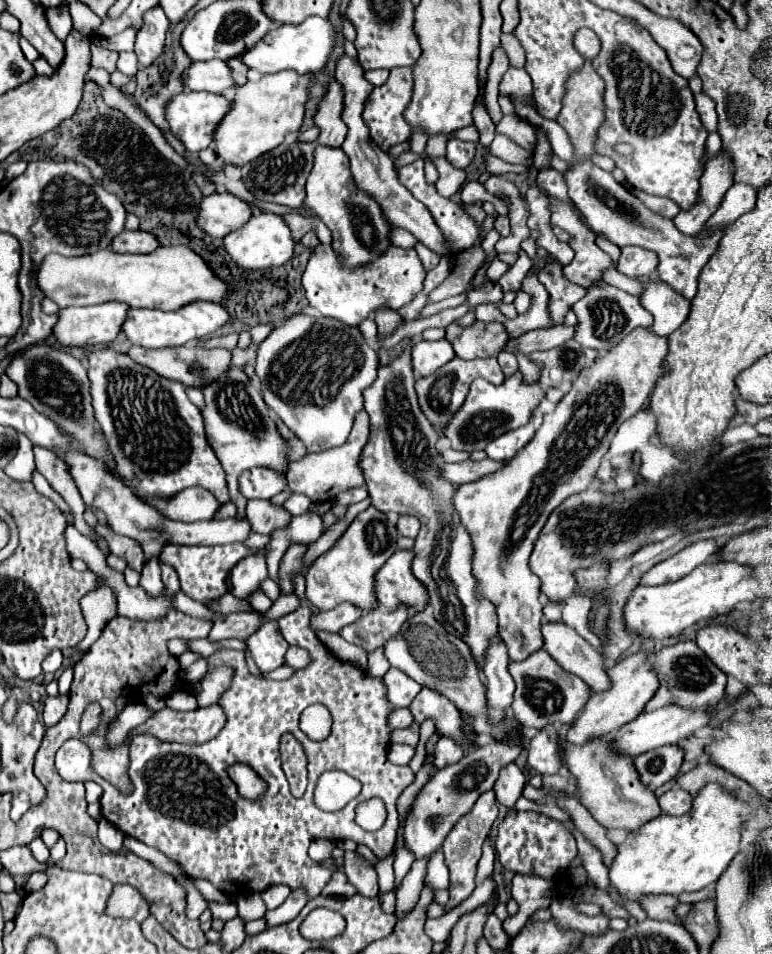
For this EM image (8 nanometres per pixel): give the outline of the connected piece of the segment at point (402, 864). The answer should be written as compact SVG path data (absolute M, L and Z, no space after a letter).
M400 828L400 836L398 836L398 848L396 848L396 862L394 862L394 876L396 876L396 888L400 888L402 878L410 872L412 866L412 856L408 856L408 852L404 852L404 840L402 840L402 828Z

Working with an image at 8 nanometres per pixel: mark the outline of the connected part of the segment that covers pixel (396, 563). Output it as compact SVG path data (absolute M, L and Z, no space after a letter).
M396 550L376 572L376 600L382 608L396 608L396 604L408 604L412 610L426 608L426 588L412 576L412 558L412 550Z

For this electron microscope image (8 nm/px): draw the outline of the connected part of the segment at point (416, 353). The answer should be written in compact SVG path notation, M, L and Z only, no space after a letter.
M446 338L434 342L420 340L412 348L412 366L418 376L430 376L454 356L454 348Z

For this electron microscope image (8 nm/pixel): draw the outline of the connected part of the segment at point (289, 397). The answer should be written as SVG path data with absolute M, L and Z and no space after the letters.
M292 314L276 326L258 348L256 376L262 384L264 402L280 416L280 420L304 442L308 452L322 452L342 446L352 430L354 414L364 408L362 392L376 380L378 354L366 344L358 328L340 324L332 318L314 318L308 314Z

